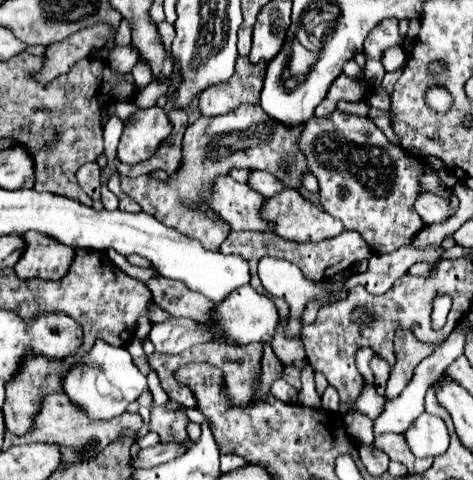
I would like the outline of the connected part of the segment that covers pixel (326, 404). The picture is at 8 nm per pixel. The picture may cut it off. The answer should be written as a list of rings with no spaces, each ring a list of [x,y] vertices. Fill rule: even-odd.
[[[328,386],[322,394],[322,408],[328,408],[328,412],[338,412],[338,392],[334,386]]]

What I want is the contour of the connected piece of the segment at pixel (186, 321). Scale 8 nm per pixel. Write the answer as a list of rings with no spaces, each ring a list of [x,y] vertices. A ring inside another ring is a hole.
[[[168,318],[166,322],[154,324],[148,338],[156,346],[156,352],[162,354],[180,354],[196,344],[214,340],[204,326],[190,318]]]

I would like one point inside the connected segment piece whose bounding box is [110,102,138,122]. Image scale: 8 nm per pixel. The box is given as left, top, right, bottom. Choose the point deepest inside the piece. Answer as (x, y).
(125, 109)

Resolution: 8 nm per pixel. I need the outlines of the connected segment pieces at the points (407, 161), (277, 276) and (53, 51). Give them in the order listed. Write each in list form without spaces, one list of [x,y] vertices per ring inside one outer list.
[[[332,112],[332,124],[338,134],[300,134],[300,150],[308,160],[310,172],[318,178],[320,184],[320,204],[322,208],[344,222],[346,230],[356,230],[362,234],[362,238],[370,244],[374,254],[388,254],[392,250],[398,250],[404,244],[410,244],[414,236],[422,230],[424,222],[414,210],[414,200],[420,192],[418,176],[424,168],[428,168],[420,158],[412,156],[404,148],[398,148],[388,142],[384,132],[370,120],[356,114],[344,114],[344,112]]]
[[[264,256],[264,258],[260,260],[260,264],[258,264],[258,276],[260,276],[260,280],[262,280],[262,286],[264,286],[272,296],[286,300],[288,306],[290,306],[290,314],[288,314],[286,326],[284,326],[286,338],[296,338],[296,336],[300,336],[300,332],[302,332],[302,316],[304,316],[304,310],[306,310],[306,302],[318,300],[318,302],[322,302],[322,306],[338,302],[338,292],[336,292],[336,290],[330,290],[330,288],[322,286],[322,282],[304,278],[304,274],[300,274],[298,266],[292,264],[292,262],[288,262],[288,260]]]
[[[96,24],[84,30],[78,30],[76,34],[68,36],[62,42],[56,42],[48,46],[46,50],[46,64],[36,74],[36,80],[40,84],[48,84],[60,74],[66,74],[78,60],[88,58],[92,52],[102,50],[108,44],[108,38],[112,38],[116,30],[108,24]]]

